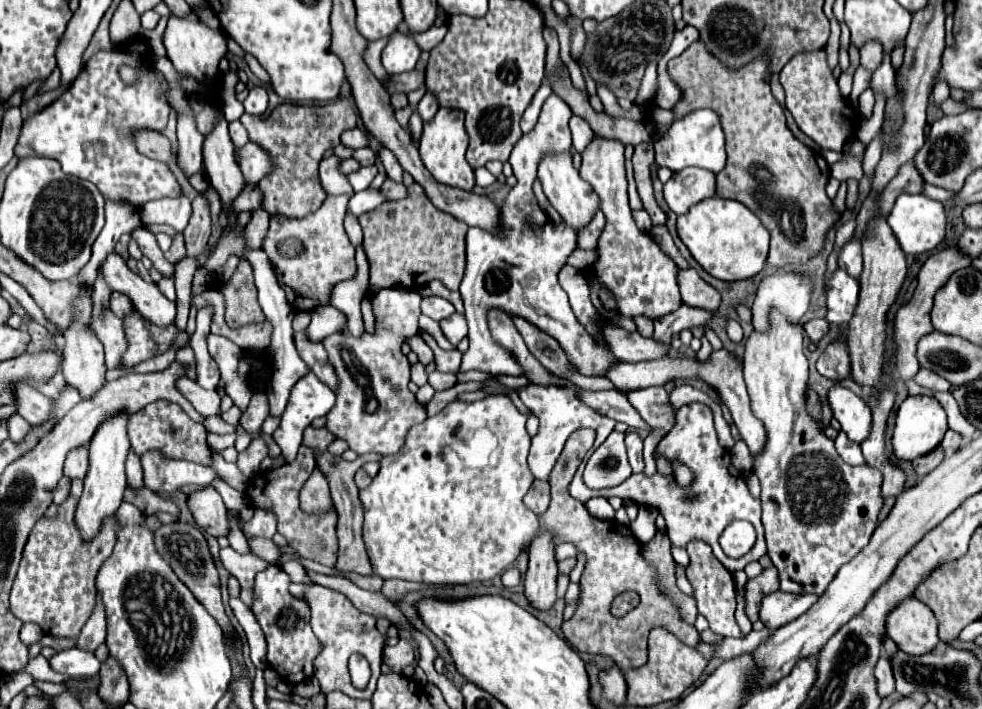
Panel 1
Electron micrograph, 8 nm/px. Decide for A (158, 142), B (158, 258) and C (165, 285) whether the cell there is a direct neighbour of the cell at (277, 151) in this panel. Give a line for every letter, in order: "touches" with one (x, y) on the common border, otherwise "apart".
A: apart
B: apart
C: apart

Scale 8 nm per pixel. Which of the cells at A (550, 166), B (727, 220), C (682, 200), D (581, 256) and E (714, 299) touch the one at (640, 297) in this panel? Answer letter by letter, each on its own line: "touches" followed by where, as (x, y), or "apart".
A: touches (592, 188)
B: apart
C: apart
D: touches (595, 260)
E: touches (679, 286)

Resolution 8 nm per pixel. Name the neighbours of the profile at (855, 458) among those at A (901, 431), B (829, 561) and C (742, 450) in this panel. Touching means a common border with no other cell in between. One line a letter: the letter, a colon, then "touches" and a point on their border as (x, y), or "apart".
A: apart
B: touches (841, 457)
C: apart

